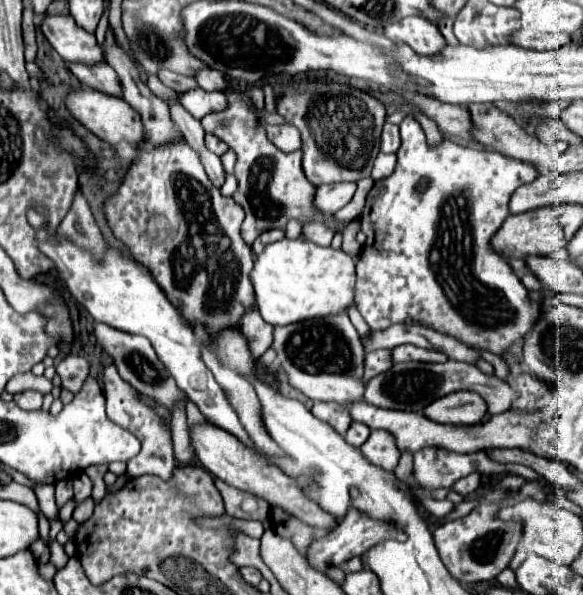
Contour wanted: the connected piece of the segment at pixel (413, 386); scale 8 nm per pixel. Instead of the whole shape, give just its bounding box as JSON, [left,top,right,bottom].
[364,360,516,414]

